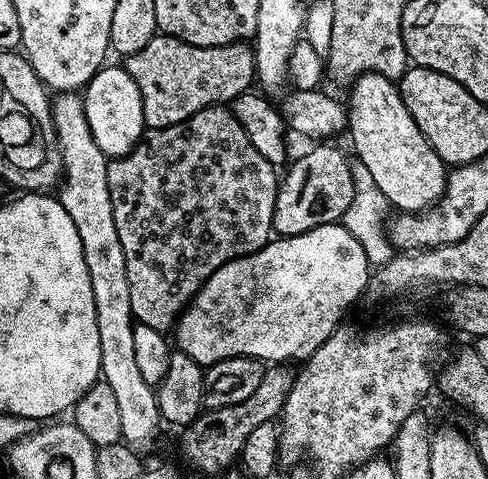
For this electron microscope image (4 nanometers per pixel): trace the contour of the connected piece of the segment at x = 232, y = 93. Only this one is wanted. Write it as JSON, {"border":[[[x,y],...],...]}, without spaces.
{"border":[[[157,33],[145,49],[126,56],[125,66],[141,93],[143,122],[148,128],[177,125],[206,107],[230,104],[256,82],[255,52],[246,42],[202,47]]]}

